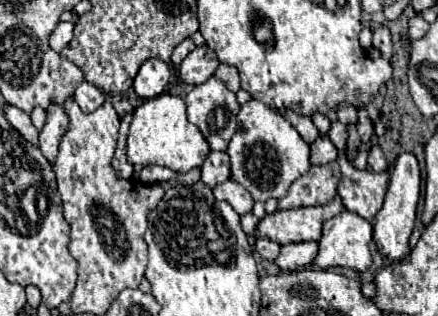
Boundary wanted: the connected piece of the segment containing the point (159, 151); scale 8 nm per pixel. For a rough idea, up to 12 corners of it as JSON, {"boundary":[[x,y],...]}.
{"boundary":[[159,94],[135,108],[131,164],[173,172],[209,152],[183,98]]}

